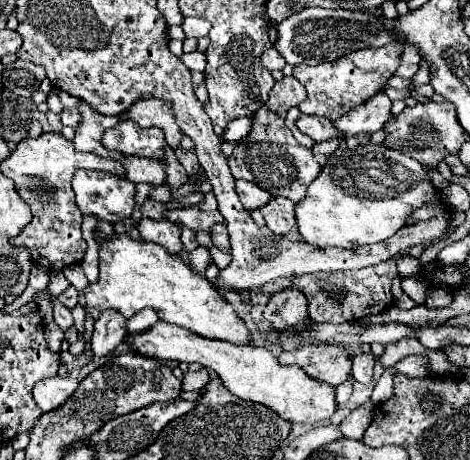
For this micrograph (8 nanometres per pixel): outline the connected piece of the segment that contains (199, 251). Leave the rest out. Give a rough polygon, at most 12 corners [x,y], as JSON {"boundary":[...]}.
{"boundary":[[198,246],[190,252],[190,266],[204,276],[212,262],[208,248]]}

